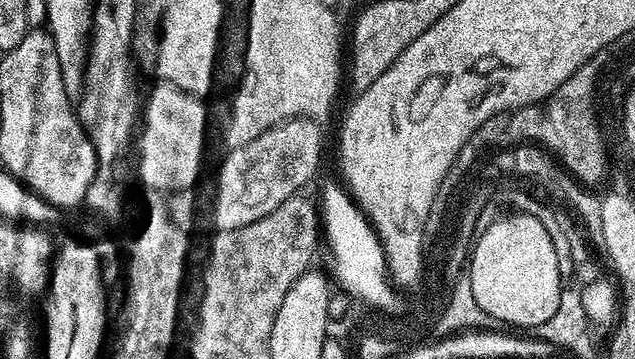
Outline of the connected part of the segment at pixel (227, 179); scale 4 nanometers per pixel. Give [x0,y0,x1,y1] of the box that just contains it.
[167,117,321,231]

